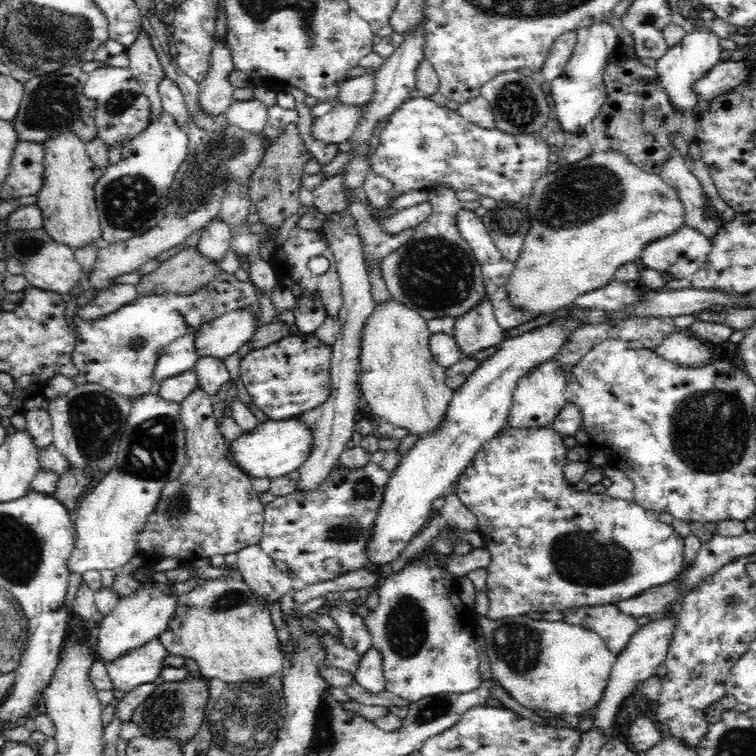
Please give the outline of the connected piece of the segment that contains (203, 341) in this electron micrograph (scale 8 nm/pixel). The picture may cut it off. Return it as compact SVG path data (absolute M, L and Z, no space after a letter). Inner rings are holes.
M246 309L231 310L205 322L194 338L198 358L225 359L249 342L261 325L258 317Z

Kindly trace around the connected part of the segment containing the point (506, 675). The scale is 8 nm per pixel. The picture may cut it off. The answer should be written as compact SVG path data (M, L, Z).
M526 615L499 620L475 617L486 639L492 676L518 704L534 712L537 709L545 710L557 716L579 716L586 711L596 710L610 678L611 668L617 660L617 656L608 649L599 634L578 626L570 626L566 622L532 620Z

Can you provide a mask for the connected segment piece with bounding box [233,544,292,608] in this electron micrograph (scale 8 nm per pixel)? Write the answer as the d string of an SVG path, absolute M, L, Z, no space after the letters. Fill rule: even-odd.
M255 544L237 553L237 563L233 567L243 578L250 589L257 594L265 606L270 608L274 603L292 589L292 578L276 567L270 558Z

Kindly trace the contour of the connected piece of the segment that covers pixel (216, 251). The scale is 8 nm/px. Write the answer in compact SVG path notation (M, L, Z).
M221 218L213 219L204 226L204 232L197 245L202 256L219 265L230 250L231 228Z

